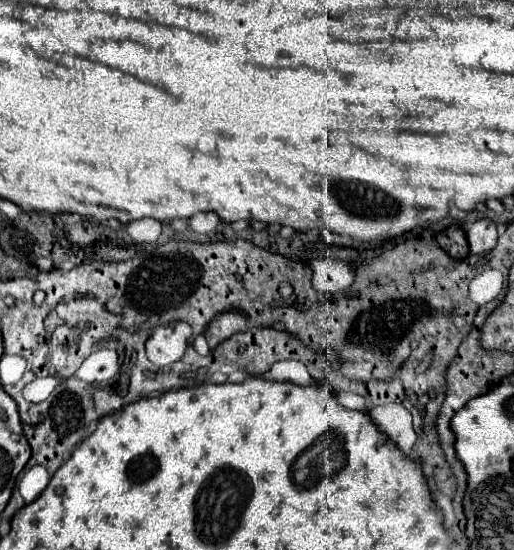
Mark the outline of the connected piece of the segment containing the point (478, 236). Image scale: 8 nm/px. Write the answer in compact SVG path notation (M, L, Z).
M480 219L466 231L466 237L468 237L468 243L470 243L472 255L488 253L490 249L494 249L496 239L498 239L496 225L490 219Z

